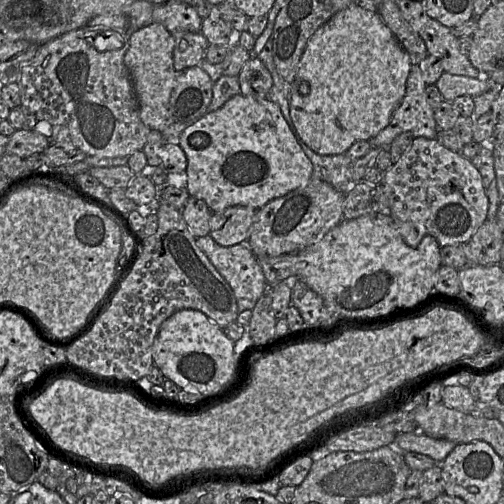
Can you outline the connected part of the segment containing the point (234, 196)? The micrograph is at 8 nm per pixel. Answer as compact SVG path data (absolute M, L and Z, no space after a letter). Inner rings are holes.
M241 93L233 96L221 108L184 129L179 145L187 157L187 190L190 196L203 200L213 213L232 206L260 209L273 199L307 185L313 176L313 165L298 142L297 132L292 132L279 106L265 97Z

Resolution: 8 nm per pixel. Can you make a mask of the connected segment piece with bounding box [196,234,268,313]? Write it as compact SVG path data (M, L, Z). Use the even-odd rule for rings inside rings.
M209 234L196 238L196 243L230 285L238 305L238 312L241 313L245 310L252 311L262 296L268 282L248 242L243 241L233 246L224 247L216 243Z

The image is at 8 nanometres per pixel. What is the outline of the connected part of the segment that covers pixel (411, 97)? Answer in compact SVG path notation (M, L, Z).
M419 64L411 65L405 95L389 124L369 140L372 147L388 148L401 133L411 133L414 138L436 139L439 129L434 110L427 102L426 87Z

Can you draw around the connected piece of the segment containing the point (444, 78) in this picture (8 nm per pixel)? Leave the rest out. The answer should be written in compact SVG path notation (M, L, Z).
M444 72L436 82L444 100L453 102L460 96L477 96L488 91L493 84L489 80L489 76L480 76L472 78L468 76L453 75Z

